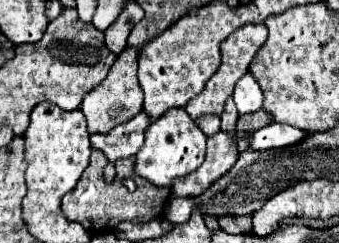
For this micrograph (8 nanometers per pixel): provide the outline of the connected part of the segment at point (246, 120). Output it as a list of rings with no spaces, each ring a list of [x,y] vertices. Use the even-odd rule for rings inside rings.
[[[261,109],[261,111],[249,113],[249,115],[241,115],[239,121],[237,121],[237,131],[239,133],[247,133],[247,131],[261,129],[261,127],[265,127],[269,123],[273,123],[273,119],[269,119],[269,111]]]

